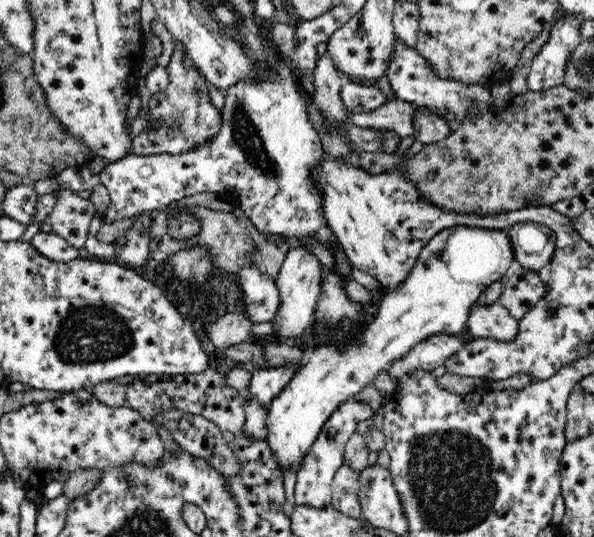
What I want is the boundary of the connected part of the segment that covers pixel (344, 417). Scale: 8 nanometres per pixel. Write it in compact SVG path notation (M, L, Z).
M348 400L337 407L336 411L324 422L320 435L302 456L297 467L294 499L296 506L308 506L314 509L324 509L332 506L333 481L336 470L344 462L345 445L352 433L356 431L359 421L372 418L375 409L366 400Z

